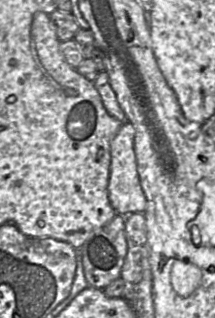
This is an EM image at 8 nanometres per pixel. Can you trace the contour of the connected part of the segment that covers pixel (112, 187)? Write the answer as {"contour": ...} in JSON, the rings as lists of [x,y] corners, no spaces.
{"contour":[[[131,123],[123,124],[110,145],[110,174],[108,181],[109,201],[117,214],[128,216],[133,213],[144,213],[146,197],[140,184],[134,151],[135,129]]]}

